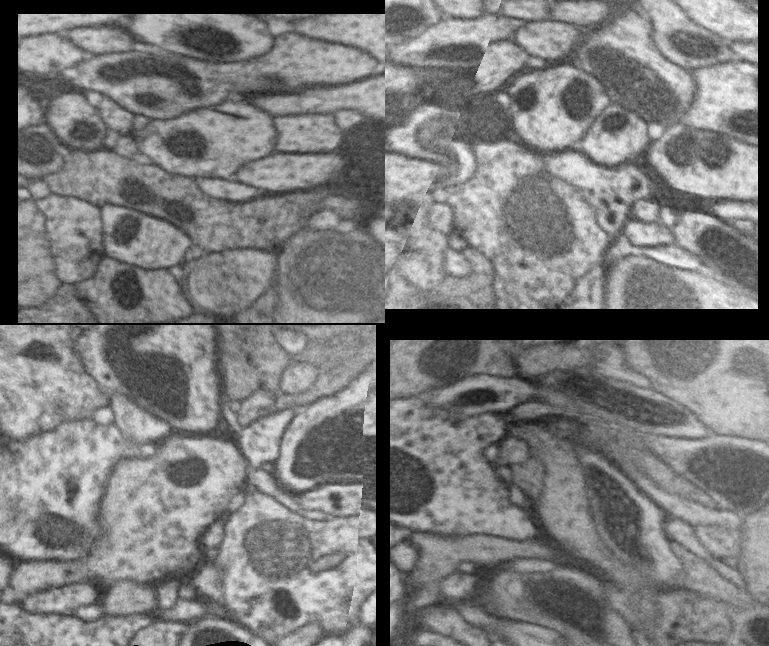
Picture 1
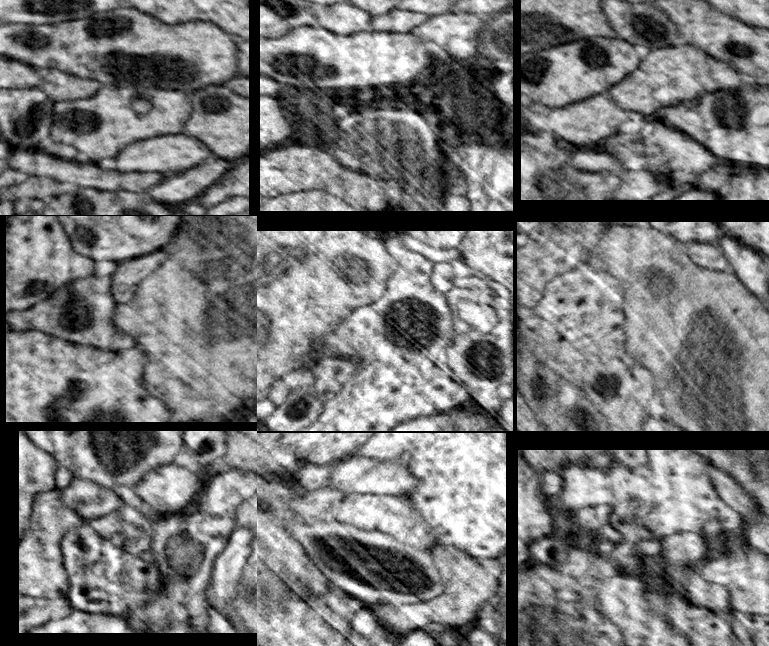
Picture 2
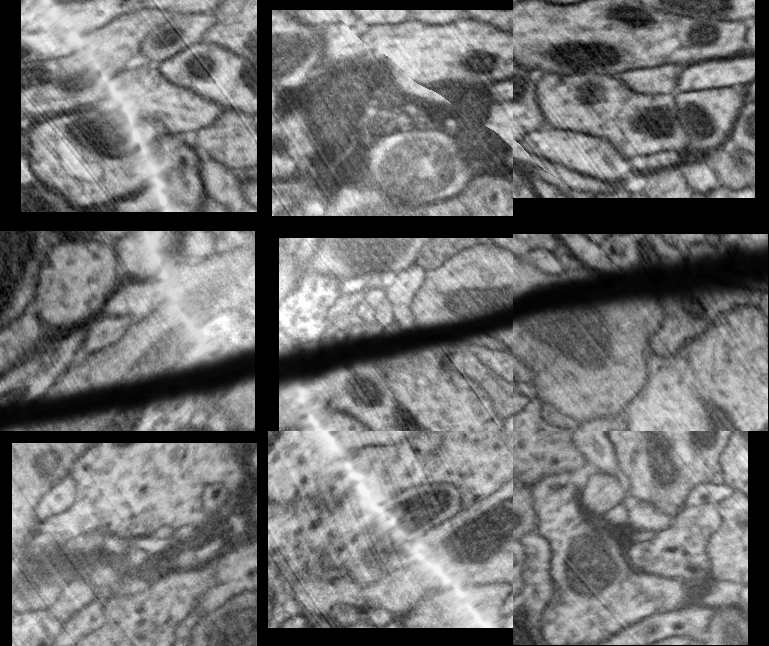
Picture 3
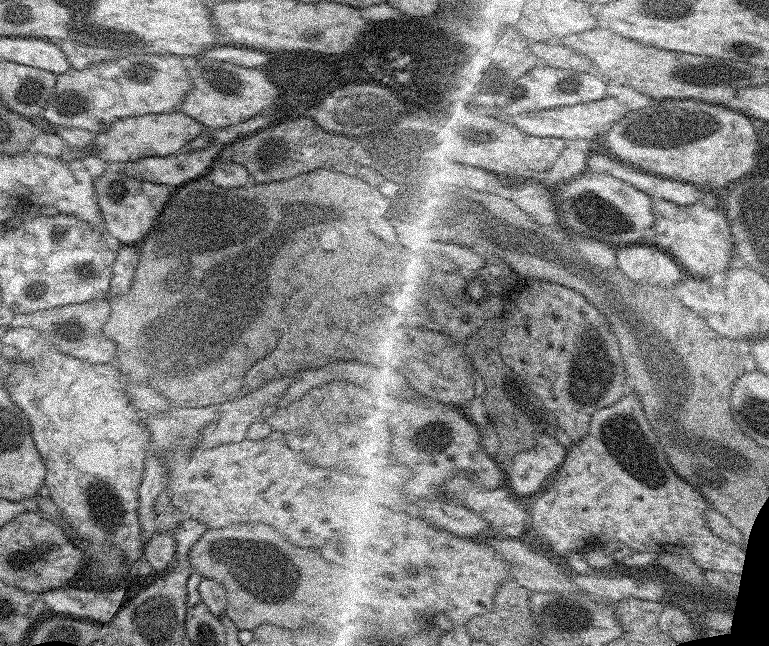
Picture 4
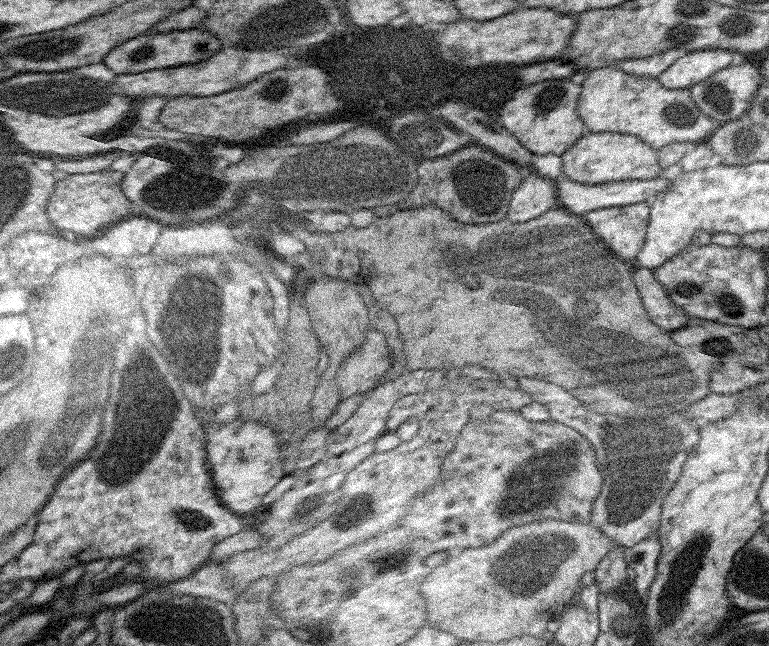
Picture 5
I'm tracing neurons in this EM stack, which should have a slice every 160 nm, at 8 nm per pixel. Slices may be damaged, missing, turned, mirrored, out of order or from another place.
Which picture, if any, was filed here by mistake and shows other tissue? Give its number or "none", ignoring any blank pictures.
none

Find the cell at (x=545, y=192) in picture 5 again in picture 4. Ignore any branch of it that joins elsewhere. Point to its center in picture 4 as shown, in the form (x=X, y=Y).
(x=229, y=176)

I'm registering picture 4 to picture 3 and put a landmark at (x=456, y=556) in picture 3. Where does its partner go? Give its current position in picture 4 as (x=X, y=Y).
(x=299, y=589)

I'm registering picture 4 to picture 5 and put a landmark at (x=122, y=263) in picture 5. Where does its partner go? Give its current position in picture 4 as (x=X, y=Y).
(x=650, y=310)

